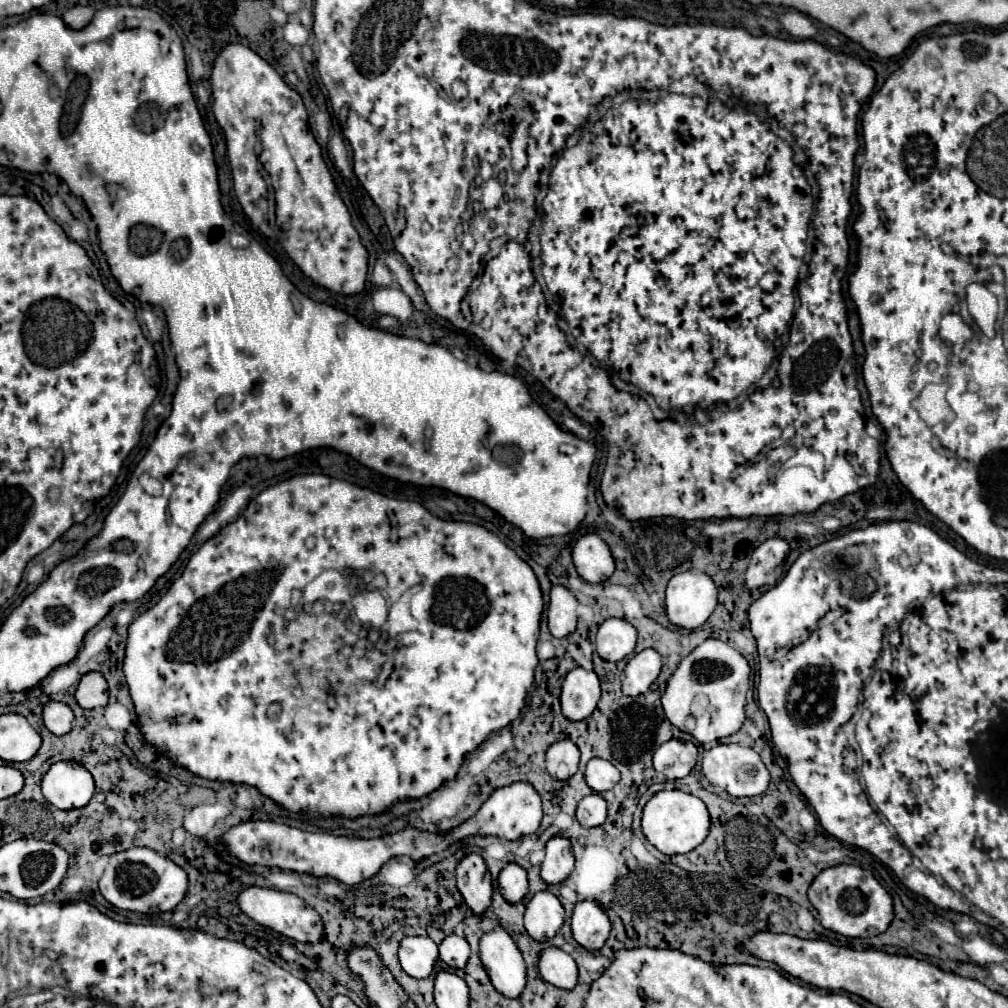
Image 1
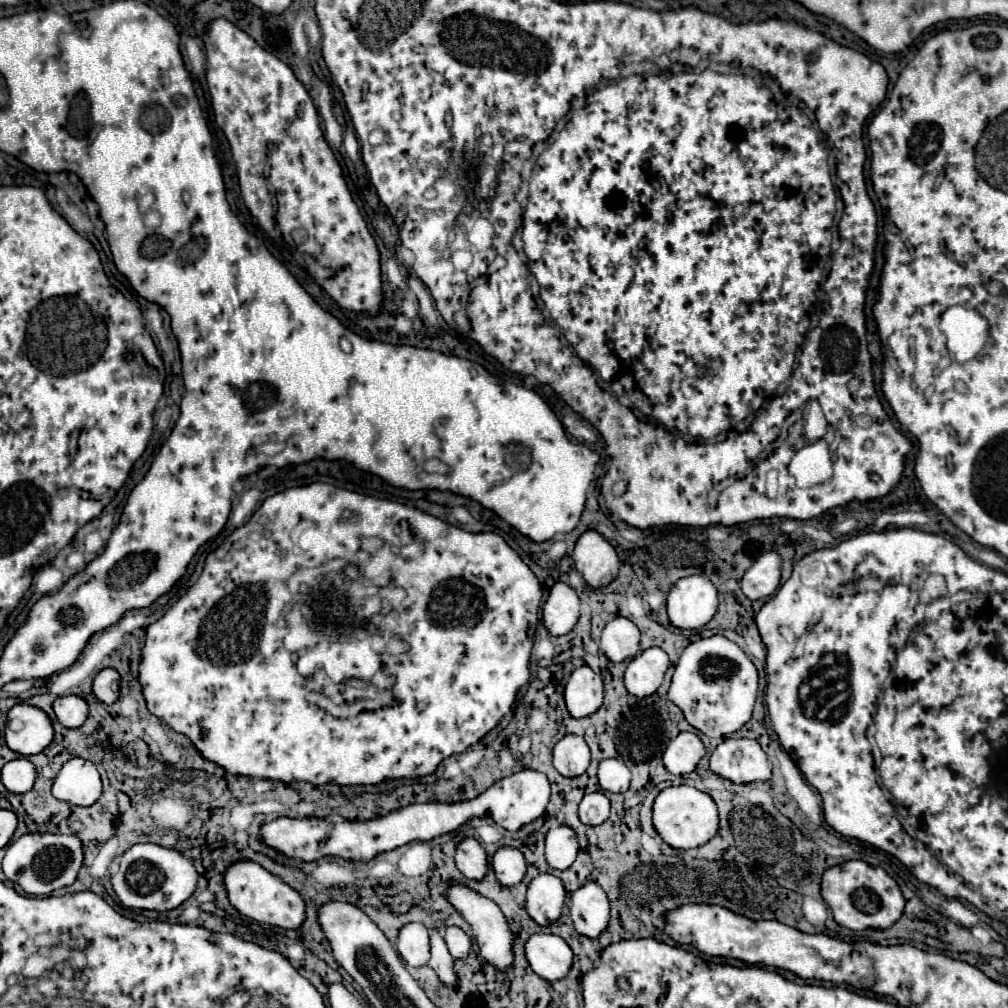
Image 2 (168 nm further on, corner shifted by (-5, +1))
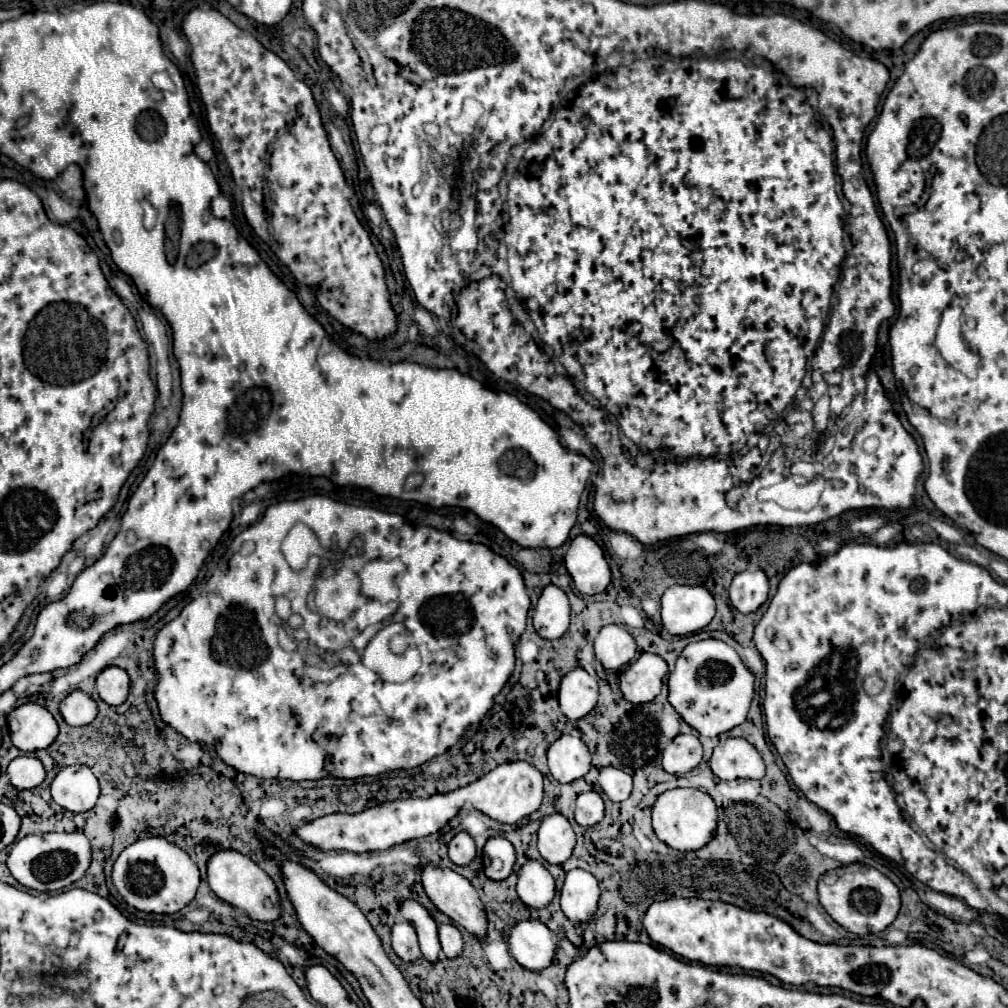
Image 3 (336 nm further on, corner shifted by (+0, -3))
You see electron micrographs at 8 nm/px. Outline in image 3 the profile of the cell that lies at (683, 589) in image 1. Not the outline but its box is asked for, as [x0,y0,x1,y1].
[662,585,714,635]

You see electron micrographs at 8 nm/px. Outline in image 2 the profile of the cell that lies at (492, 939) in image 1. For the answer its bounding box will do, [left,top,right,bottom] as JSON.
[447,885,513,971]

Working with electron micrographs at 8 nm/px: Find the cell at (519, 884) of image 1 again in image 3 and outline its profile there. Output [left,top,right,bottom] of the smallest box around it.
[482,837,516,879]

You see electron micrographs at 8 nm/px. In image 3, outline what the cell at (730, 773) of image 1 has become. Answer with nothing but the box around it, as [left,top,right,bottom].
[710,737,764,781]

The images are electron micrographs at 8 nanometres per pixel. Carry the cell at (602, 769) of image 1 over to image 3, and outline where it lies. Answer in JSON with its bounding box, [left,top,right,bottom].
[600,767,632,801]

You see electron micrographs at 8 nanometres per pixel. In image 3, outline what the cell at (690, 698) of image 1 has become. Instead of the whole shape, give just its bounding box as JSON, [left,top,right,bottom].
[668,639,754,737]

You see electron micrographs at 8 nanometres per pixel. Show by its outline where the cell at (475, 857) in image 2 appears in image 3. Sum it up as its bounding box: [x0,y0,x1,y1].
[448,831,476,865]

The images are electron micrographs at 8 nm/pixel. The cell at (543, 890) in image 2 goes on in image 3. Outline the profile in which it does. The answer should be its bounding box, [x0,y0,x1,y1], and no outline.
[516,859,554,909]

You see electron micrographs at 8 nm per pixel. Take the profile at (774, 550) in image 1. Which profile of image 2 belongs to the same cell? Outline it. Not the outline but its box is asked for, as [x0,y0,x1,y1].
[741,551,781,599]

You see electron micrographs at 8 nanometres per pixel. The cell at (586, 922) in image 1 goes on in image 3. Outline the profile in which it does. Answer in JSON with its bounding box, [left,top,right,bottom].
[560,869,600,923]

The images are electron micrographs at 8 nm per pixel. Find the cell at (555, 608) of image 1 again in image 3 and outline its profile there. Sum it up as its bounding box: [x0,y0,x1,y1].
[534,587,570,639]

